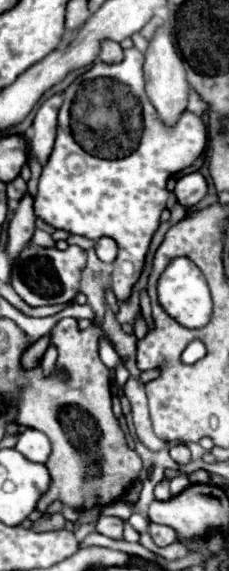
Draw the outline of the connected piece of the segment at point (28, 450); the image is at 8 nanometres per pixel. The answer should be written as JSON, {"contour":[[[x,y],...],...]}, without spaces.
{"contour":[[[26,428],[18,436],[16,450],[32,462],[46,462],[50,456],[50,440],[44,432],[38,432],[34,428]]]}

